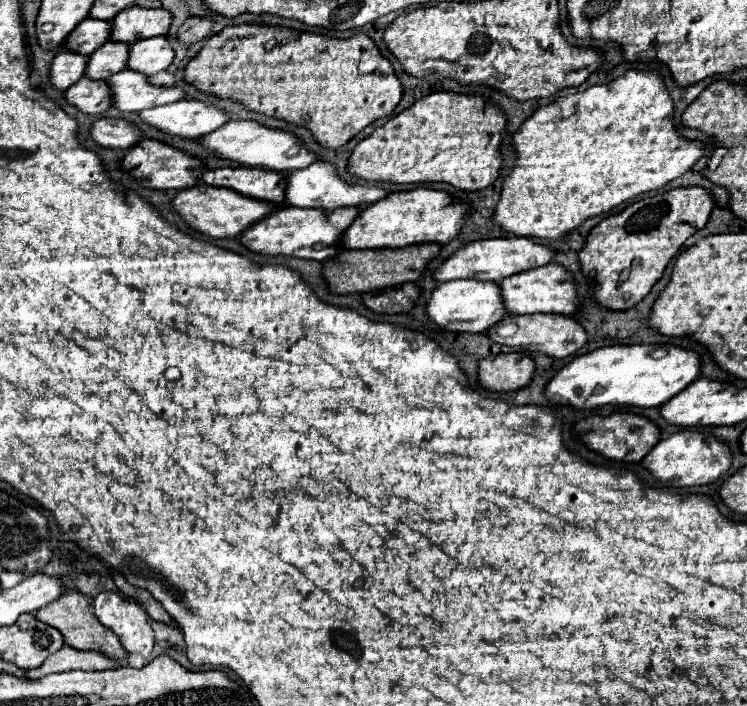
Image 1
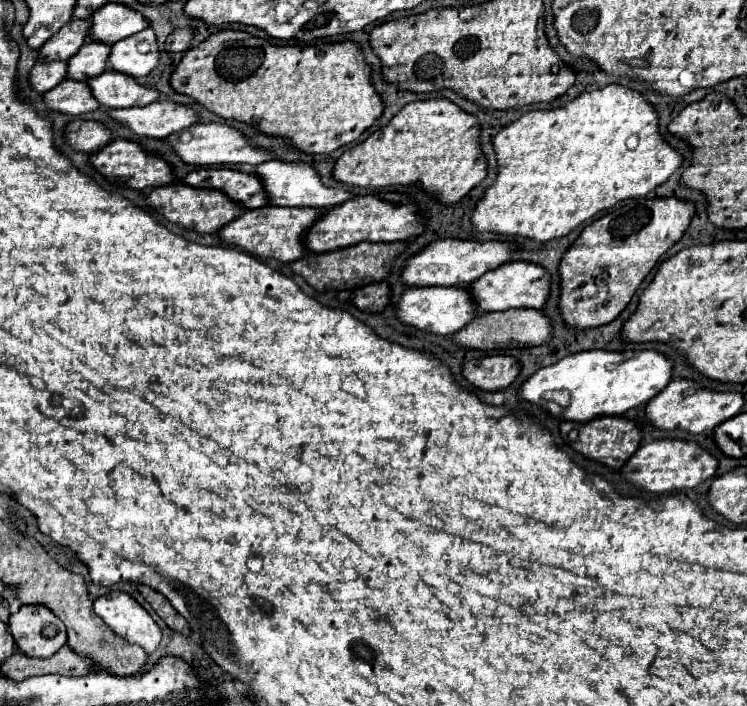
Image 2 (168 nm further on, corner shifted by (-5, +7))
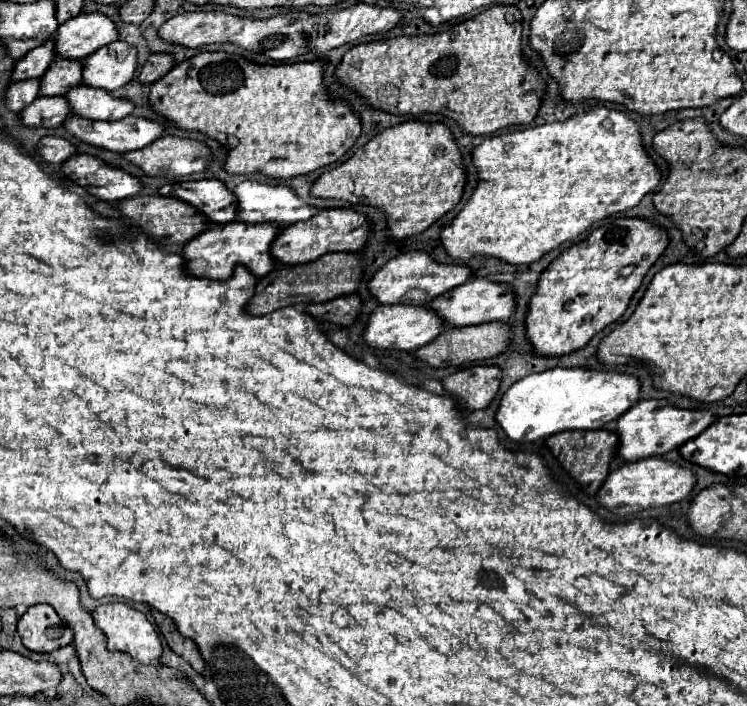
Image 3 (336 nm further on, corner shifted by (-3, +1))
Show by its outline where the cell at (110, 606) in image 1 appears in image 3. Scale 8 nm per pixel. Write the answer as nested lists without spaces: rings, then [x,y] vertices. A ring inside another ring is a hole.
[[[104,603],[104,605],[98,605],[96,611],[92,613],[94,617],[94,623],[98,629],[102,629],[102,633],[106,635],[106,647],[110,651],[122,651],[122,653],[128,653],[132,655],[134,659],[138,659],[140,663],[144,665],[150,665],[150,663],[156,663],[162,655],[162,641],[160,641],[160,635],[156,631],[156,627],[146,619],[144,613],[132,609],[130,605],[126,603]]]

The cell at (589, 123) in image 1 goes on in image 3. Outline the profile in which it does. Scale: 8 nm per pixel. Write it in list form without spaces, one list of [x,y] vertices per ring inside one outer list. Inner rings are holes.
[[[602,105],[564,123],[526,127],[490,137],[472,151],[472,163],[478,171],[478,185],[464,209],[440,235],[446,253],[462,261],[482,255],[512,265],[530,265],[564,241],[576,239],[592,223],[636,207],[660,183],[660,173],[642,147],[638,125],[622,111],[610,111]]]

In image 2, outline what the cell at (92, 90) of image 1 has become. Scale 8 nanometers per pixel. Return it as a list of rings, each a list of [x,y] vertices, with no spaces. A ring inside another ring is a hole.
[[[64,79],[60,85],[44,93],[44,101],[50,109],[62,111],[68,115],[82,115],[98,109],[98,101],[96,97],[92,97],[92,91],[88,89],[88,85],[74,79]]]

